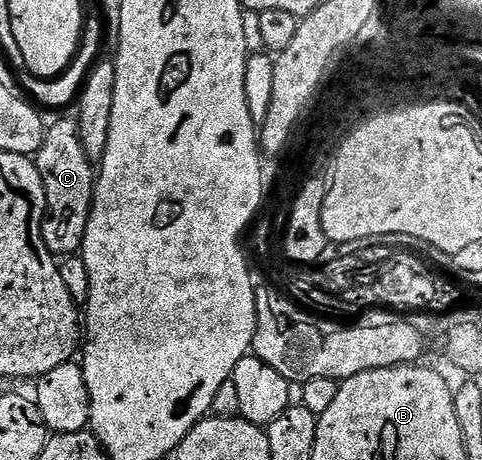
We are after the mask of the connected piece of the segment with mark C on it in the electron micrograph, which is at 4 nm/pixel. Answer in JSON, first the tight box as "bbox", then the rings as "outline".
{"bbox":[35,119,96,258],"outline":[[[71,119],[59,120],[52,127],[50,125],[44,131],[35,161],[45,186],[47,213],[42,228],[45,244],[57,258],[76,255],[83,246],[96,181],[93,162],[81,145],[78,123]]]}

